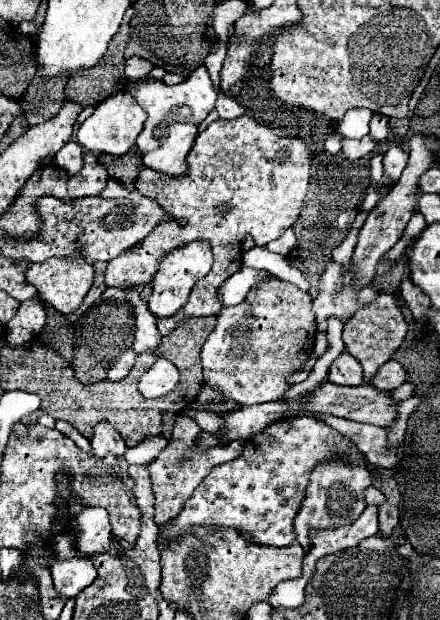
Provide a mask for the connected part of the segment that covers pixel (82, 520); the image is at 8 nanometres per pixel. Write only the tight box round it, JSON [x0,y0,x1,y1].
[63,508,113,555]

